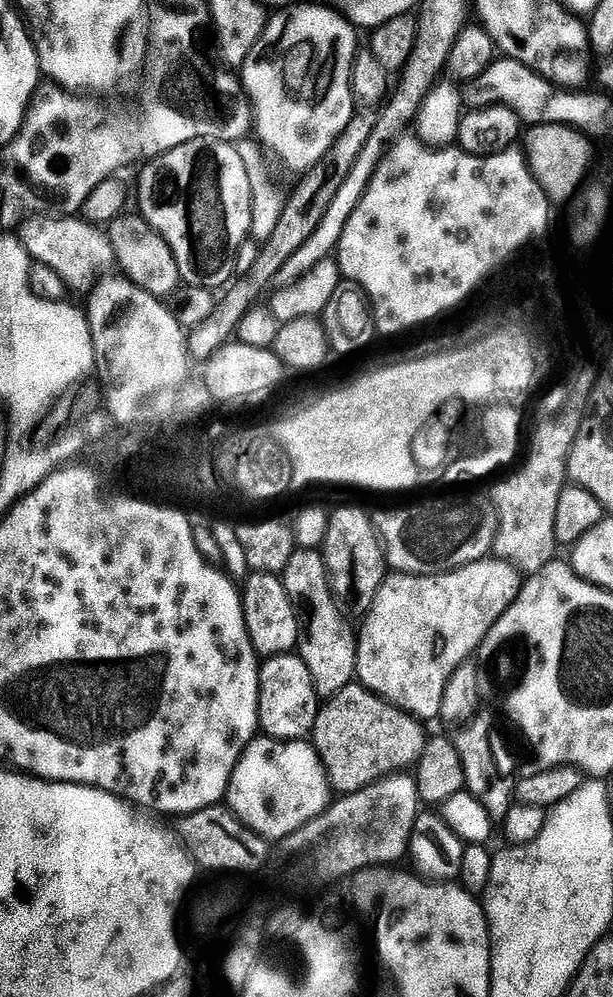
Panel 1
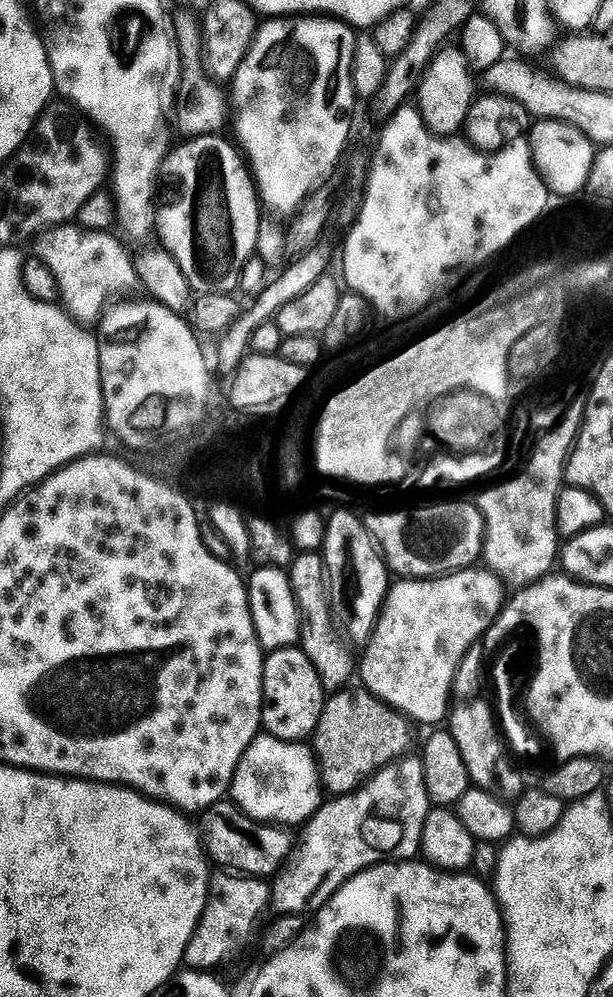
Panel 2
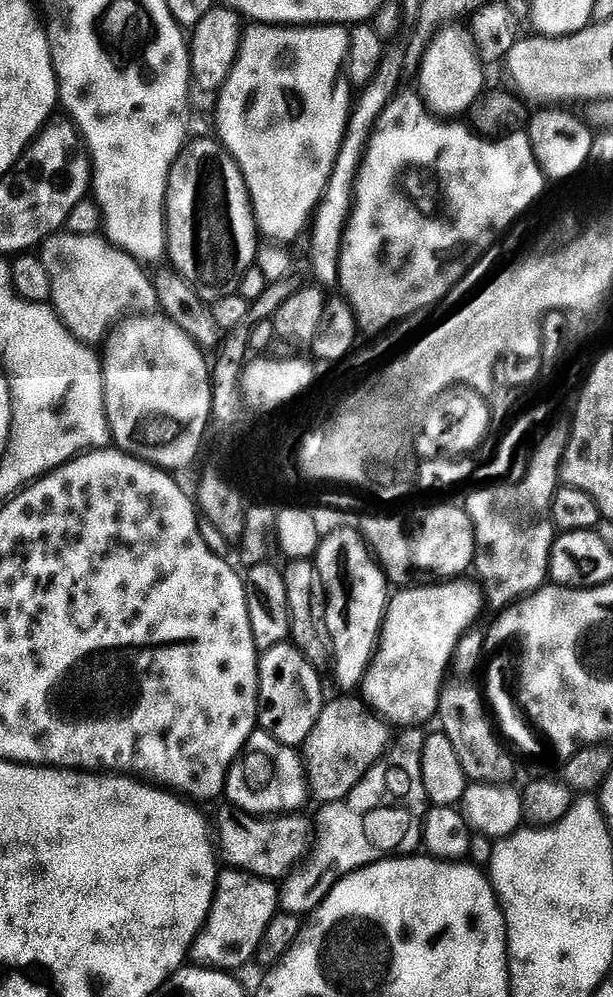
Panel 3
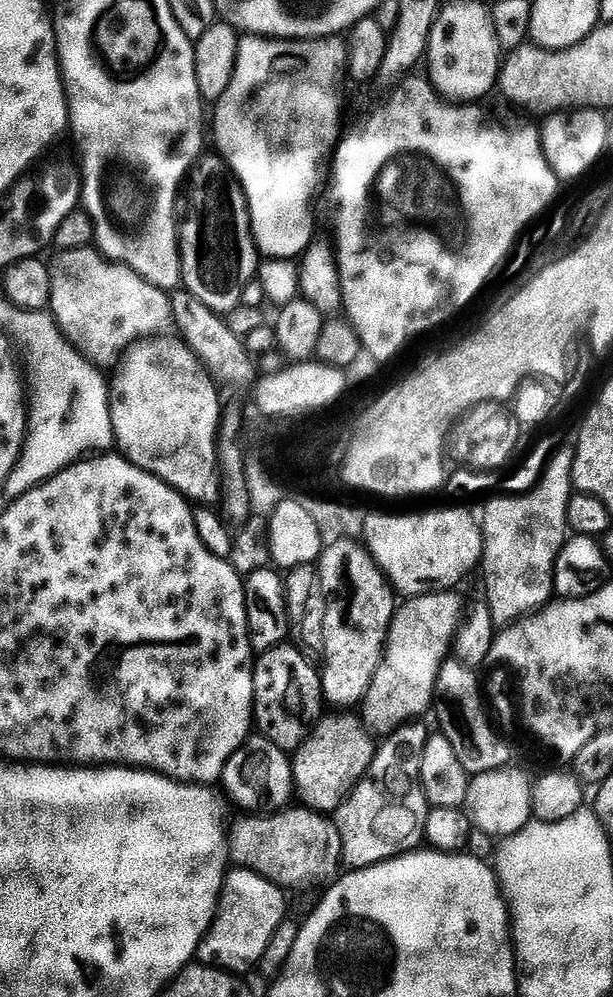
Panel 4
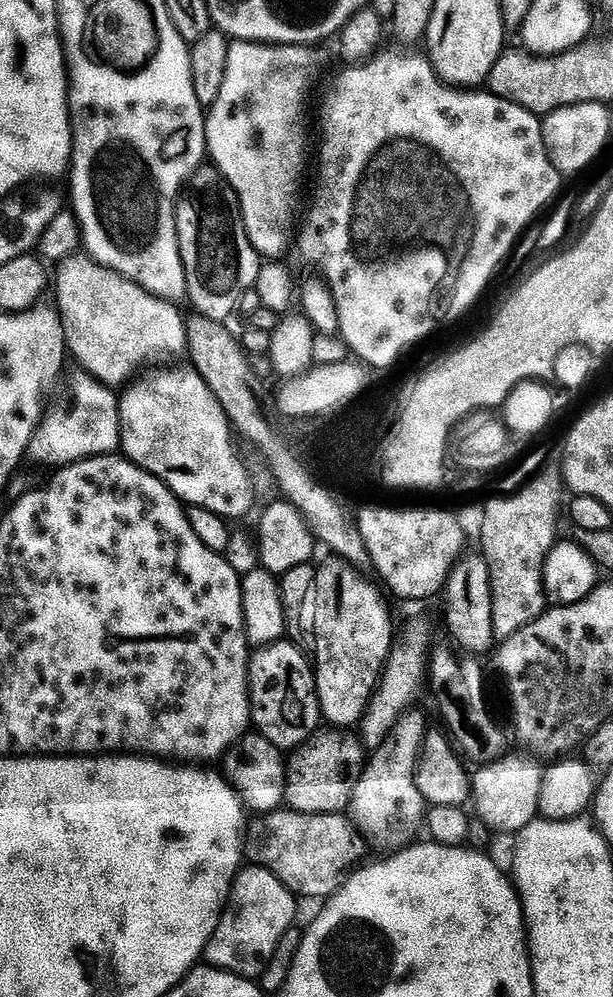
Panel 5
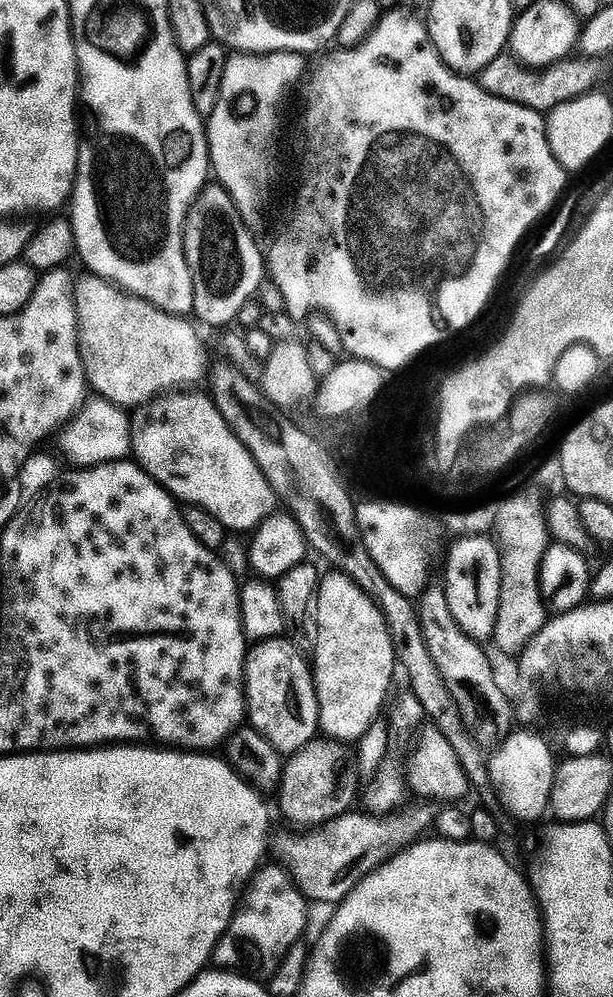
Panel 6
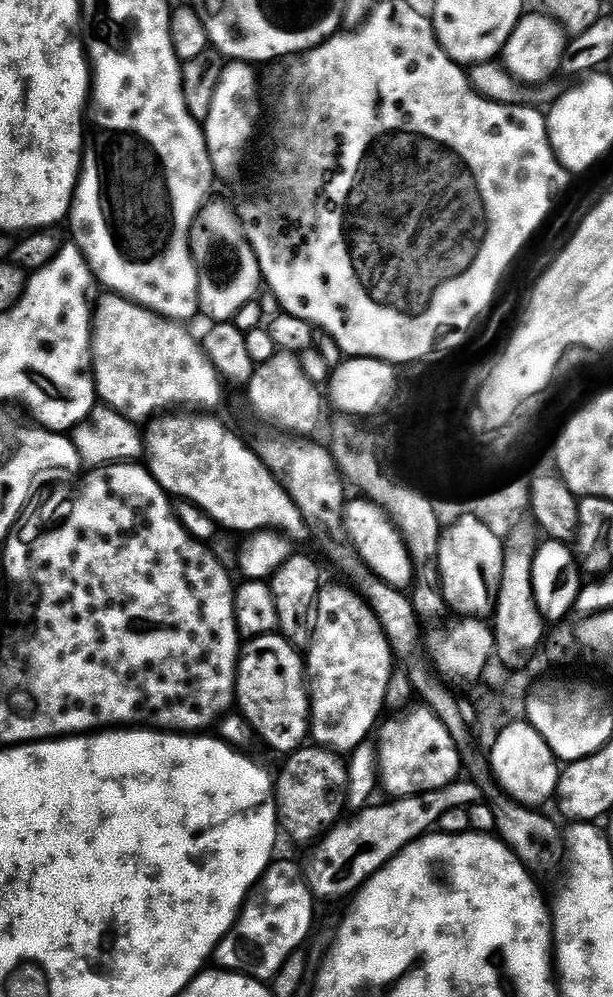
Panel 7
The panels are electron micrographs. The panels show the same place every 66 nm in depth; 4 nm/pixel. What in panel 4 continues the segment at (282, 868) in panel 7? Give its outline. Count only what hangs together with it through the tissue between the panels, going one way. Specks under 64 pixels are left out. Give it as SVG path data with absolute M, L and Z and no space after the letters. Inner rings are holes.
M243 866L233 867L224 880L224 892L220 895L212 929L200 943L199 963L229 974L250 971L267 954L276 931L284 924L284 915L288 912L288 900L284 896L287 896L285 889L266 877Z

